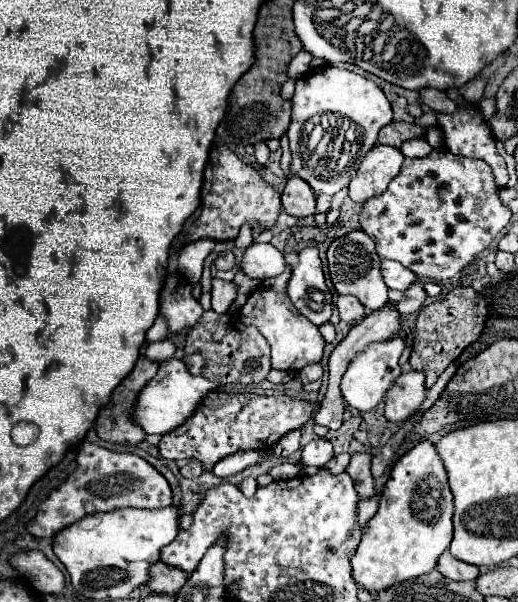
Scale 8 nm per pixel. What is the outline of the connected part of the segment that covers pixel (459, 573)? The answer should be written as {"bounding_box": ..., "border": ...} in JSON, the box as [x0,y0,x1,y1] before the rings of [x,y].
{"bounding_box":[437,551,479,581],"border":[[[445,551],[439,561],[437,561],[437,571],[451,579],[451,581],[469,581],[469,579],[477,579],[479,575],[479,567],[475,565],[469,565],[469,563],[461,563],[457,559],[451,557],[449,551]]]}

